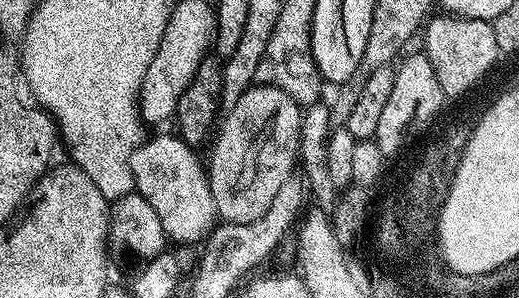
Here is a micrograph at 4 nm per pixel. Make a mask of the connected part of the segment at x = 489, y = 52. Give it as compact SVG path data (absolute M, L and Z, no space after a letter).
M453 16L431 17L425 23L424 35L426 34L426 47L424 53L436 71L436 80L440 80L440 88L447 99L458 98L466 94L474 85L479 85L482 70L488 68L494 70L500 55L496 48L496 35L492 33L489 22L484 20L468 20L467 18L456 18Z

